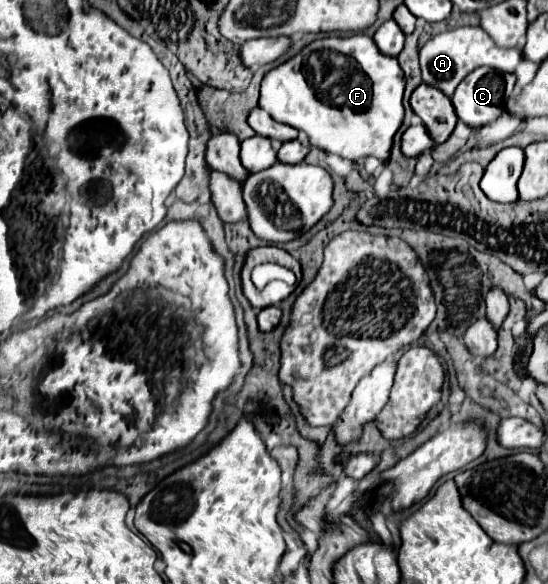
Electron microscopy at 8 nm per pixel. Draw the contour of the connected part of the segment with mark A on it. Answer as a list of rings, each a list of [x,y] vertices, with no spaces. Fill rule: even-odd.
[[[454,28],[448,32],[442,32],[434,38],[430,38],[418,52],[420,56],[420,68],[422,68],[422,82],[428,86],[434,86],[442,90],[444,94],[452,96],[456,86],[476,68],[490,66],[500,72],[514,72],[516,66],[522,62],[522,50],[520,48],[498,48],[494,46],[492,38],[482,28]]]

